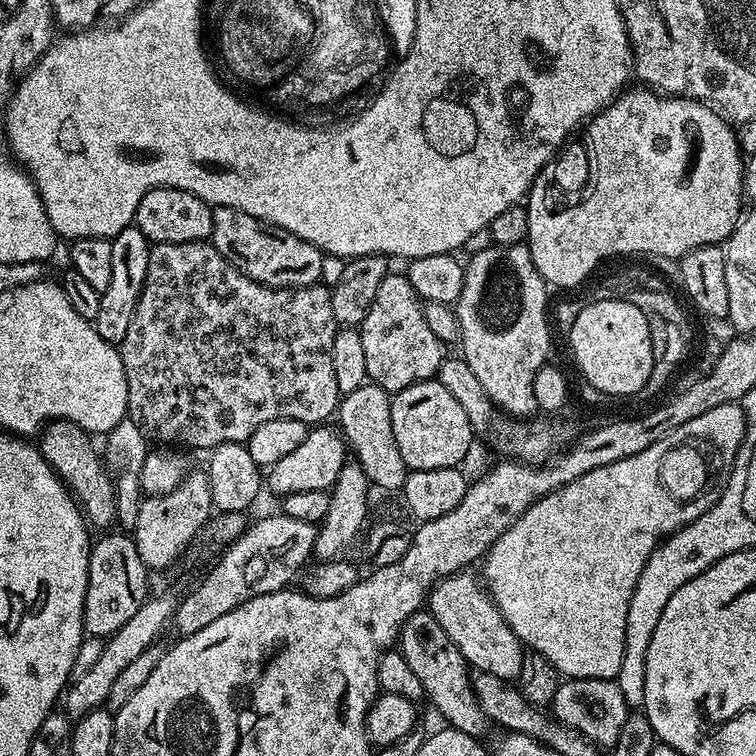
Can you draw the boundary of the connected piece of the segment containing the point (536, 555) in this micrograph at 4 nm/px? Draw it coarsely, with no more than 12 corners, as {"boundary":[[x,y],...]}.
{"boundary":[[729,402],[535,500],[486,588],[561,677],[615,680],[638,574],[706,514]]}

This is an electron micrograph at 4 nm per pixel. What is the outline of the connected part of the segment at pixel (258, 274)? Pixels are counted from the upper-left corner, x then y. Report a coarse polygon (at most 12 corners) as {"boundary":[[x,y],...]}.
{"boundary":[[233,208],[210,243],[267,288],[321,283],[318,246]]}

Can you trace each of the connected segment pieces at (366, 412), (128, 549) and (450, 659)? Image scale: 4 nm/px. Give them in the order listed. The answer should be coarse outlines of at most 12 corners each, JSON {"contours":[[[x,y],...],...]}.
{"contours":[[[365,382],[343,393],[342,433],[373,489],[399,493],[390,394]],[[131,535],[92,546],[84,630],[107,638],[149,599]],[[428,610],[398,651],[447,727],[483,737],[490,721],[469,664]]]}

